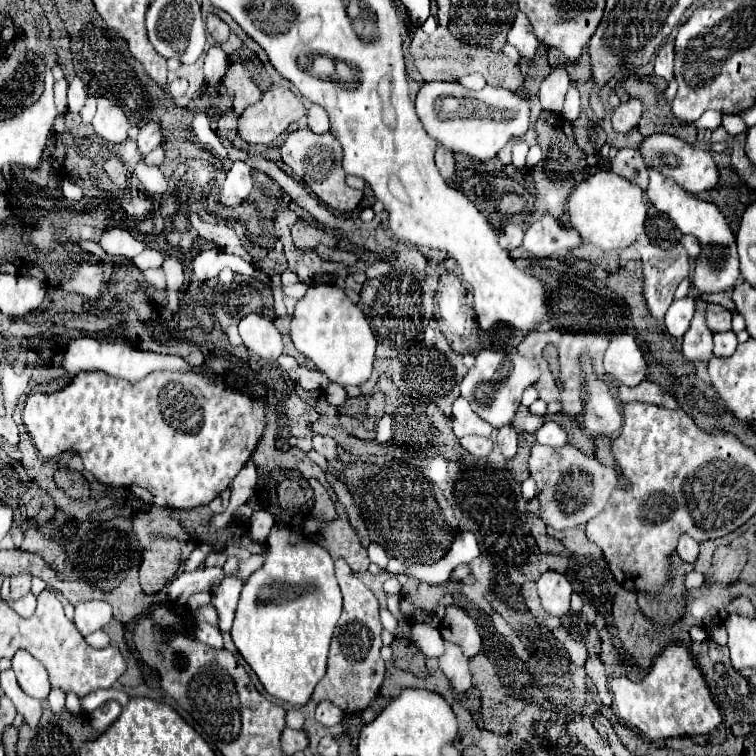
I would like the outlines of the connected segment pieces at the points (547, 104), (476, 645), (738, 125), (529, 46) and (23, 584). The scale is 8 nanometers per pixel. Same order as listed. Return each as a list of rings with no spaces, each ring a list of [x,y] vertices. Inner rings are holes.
[[[564,69],[552,71],[542,81],[540,91],[538,91],[538,99],[542,103],[542,109],[552,111],[552,113],[560,113],[562,111],[562,103],[564,103],[564,95],[566,95],[570,85],[572,85],[572,81],[568,79],[568,73]]]
[[[456,605],[446,607],[446,615],[440,623],[440,633],[446,641],[460,645],[466,657],[476,657],[482,649],[482,639],[474,621]]]
[[[724,115],[722,117],[722,127],[730,133],[730,135],[736,135],[736,133],[746,133],[746,125],[744,121],[740,119],[740,115]]]
[[[518,13],[514,23],[512,23],[512,29],[508,31],[508,43],[512,47],[518,49],[520,57],[524,59],[532,59],[540,47],[540,41],[536,39],[534,35],[534,29],[528,21],[528,17],[524,13]]]
[[[20,573],[20,575],[14,575],[12,577],[12,585],[10,585],[10,597],[16,601],[20,597],[24,597],[28,591],[30,591],[30,579],[32,575],[28,573]]]

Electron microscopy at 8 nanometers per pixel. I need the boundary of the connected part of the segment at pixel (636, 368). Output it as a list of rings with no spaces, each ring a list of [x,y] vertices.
[[[616,335],[604,355],[604,369],[622,385],[634,387],[646,375],[644,355],[632,335]]]

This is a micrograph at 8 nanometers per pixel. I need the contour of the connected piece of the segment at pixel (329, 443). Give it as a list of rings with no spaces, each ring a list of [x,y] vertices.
[[[314,435],[312,437],[312,447],[314,451],[322,453],[328,461],[336,459],[336,441],[330,437],[322,437],[322,435]]]

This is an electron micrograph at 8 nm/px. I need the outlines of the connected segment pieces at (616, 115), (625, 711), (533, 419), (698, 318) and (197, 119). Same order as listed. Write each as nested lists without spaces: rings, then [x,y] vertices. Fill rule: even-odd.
[[[630,99],[626,103],[620,103],[610,111],[610,119],[616,131],[630,131],[638,125],[642,117],[642,103],[638,99]]]
[[[668,645],[652,663],[648,675],[640,681],[618,677],[612,681],[614,707],[622,723],[630,725],[648,739],[670,739],[706,735],[722,721],[718,707],[710,697],[700,667],[682,645]]]
[[[520,407],[512,421],[512,427],[516,429],[516,433],[536,433],[542,425],[544,425],[544,419],[532,415],[528,407]]]
[[[700,313],[694,315],[690,329],[682,341],[682,353],[690,361],[708,361],[712,353],[712,331],[706,327],[704,317]]]
[[[198,112],[194,114],[192,128],[196,138],[202,144],[210,146],[212,150],[218,153],[222,158],[229,158],[225,147],[217,138],[216,133],[210,128],[210,122],[208,116],[205,113]]]

